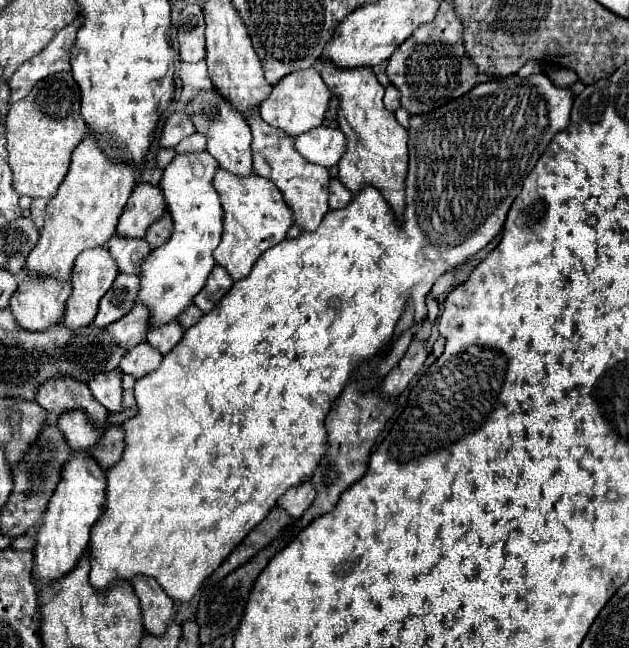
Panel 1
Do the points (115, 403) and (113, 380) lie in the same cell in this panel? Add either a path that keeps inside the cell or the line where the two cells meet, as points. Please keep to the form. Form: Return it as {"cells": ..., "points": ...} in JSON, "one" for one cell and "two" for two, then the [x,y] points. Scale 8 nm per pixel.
{"cells":"one","points":[[114,392]]}

